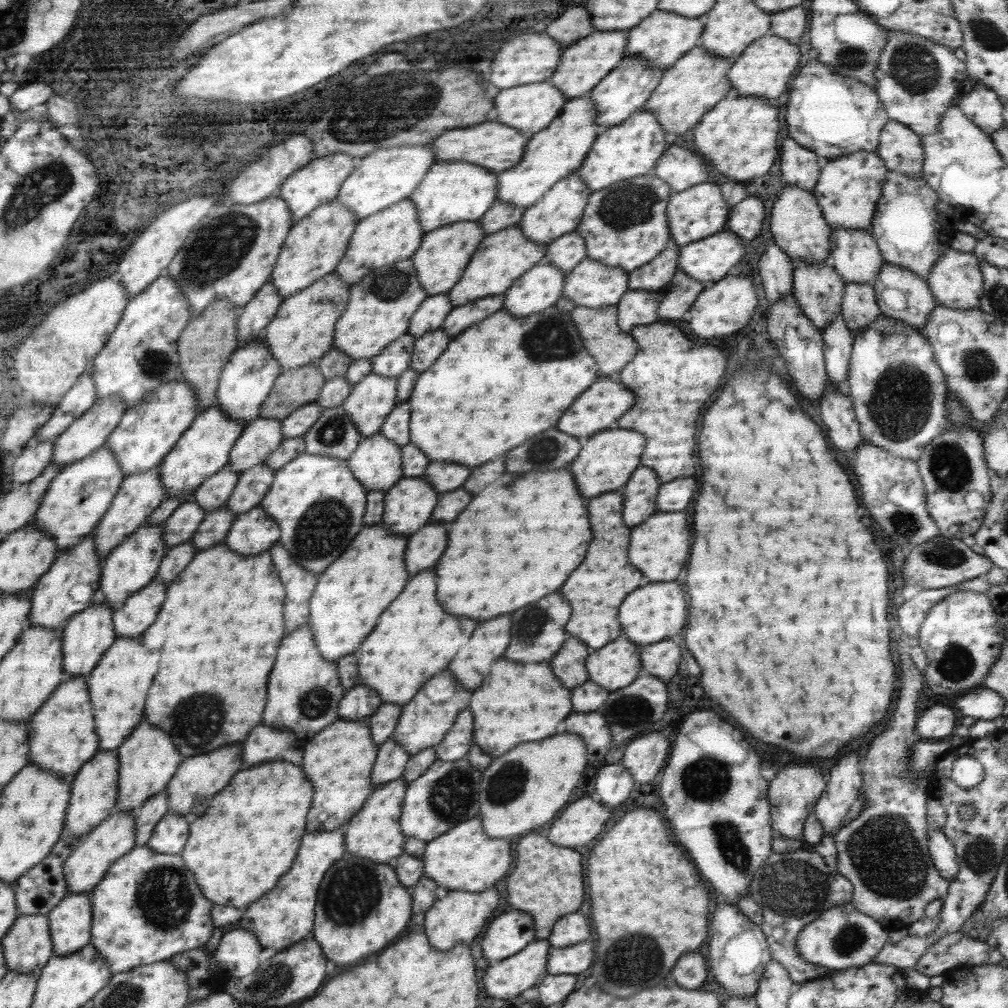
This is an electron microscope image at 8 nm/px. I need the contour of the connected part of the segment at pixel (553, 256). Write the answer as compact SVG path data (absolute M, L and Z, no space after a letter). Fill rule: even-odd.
M568 232L547 244L543 262L554 266L565 276L586 258L586 244L578 232Z

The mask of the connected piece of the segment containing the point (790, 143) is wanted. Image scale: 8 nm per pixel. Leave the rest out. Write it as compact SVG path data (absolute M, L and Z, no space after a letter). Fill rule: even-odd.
M788 135L784 138L778 154L776 172L782 176L784 184L796 185L813 192L818 182L821 162L816 153L800 146L798 141Z

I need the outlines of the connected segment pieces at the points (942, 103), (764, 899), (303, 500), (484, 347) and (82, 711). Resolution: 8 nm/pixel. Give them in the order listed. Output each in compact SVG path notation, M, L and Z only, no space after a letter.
M886 29L886 31L888 39L885 40L886 44L882 53L878 55L878 67L874 69L877 96L882 101L889 119L900 121L918 136L934 133L940 125L944 111L948 110L952 101L960 96L958 84L969 78L966 63L958 59L952 49L934 43L928 37L922 37L910 31L902 31L902 29Z
M836 829L823 833L820 843L816 845L806 843L806 846L796 851L773 852L756 870L749 887L750 897L762 909L764 919L759 927L764 932L764 938L768 940L772 960L786 968L790 979L796 985L832 973L830 969L800 957L796 947L798 934L806 924L816 920L833 905L850 903L853 897L852 882L838 871L838 849L833 837L835 833Z
M306 452L274 470L274 480L259 506L280 526L280 544L292 560L312 574L320 575L362 530L366 512L366 488L352 476L348 462L332 456L314 456Z
M552 306L540 314L514 318L501 309L450 339L436 362L419 374L407 400L410 442L420 448L429 461L444 460L474 470L554 426L564 410L597 377L598 366L584 348L570 314L560 314L556 306Z
M67 676L56 686L42 708L27 722L29 762L60 779L72 780L80 766L100 751L94 734L92 702L84 676Z

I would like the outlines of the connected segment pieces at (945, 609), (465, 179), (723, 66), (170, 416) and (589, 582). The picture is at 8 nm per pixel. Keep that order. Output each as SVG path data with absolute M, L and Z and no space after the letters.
M968 590L948 593L936 605L932 605L919 628L917 646L928 657L928 666L923 672L926 686L933 694L956 697L983 686L988 669L1000 657L1004 637L1006 630L998 622L988 596Z
M436 162L409 196L424 233L454 222L477 222L497 200L496 173L468 162Z
M704 46L692 48L664 71L642 109L650 110L654 114L660 128L671 140L682 136L684 132L693 130L705 112L712 110L715 104L732 93L732 84L728 80L728 69L732 63L734 61L728 58L710 56Z
M184 378L158 386L136 407L126 410L118 426L108 435L108 448L114 452L116 462L124 476L152 470L161 465L164 457L172 450L176 441L188 430L196 418L196 396L190 384Z
M621 491L618 492L618 494L614 494L614 492L608 492L608 494L606 494L606 492L604 492L604 496L596 496L596 498L590 500L590 504L588 504L588 516L590 516L590 524L592 524L590 530L592 530L594 538L592 538L592 542L590 542L588 554L586 554L582 566L576 568L576 572L572 572L572 574L568 576L568 580L564 582L564 586L560 588L562 596L566 598L566 602L568 602L570 608L572 608L570 620L564 625L564 628L566 628L568 636L582 640L590 651L598 650L602 648L602 646L606 646L608 642L620 638L623 634L623 630L622 626L618 624L618 620L616 620L616 616L618 616L618 606L622 604L624 596L628 596L628 594L634 592L638 586L644 586L644 584L648 582L648 580L646 580L640 572L636 572L636 570L632 568L632 564L628 562L630 530L628 530L628 528L624 526L624 522L622 522L622 504L624 504L624 500L622 500L620 496Z

